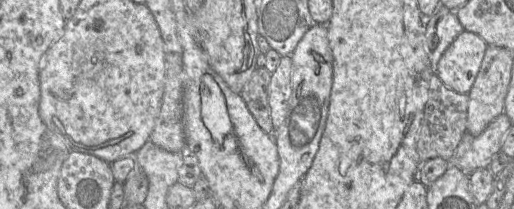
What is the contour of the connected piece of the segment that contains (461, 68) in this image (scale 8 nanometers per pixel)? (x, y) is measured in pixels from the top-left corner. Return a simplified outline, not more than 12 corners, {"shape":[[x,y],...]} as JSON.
{"shape":[[463,30],[445,50],[436,75],[468,94],[488,44]]}

